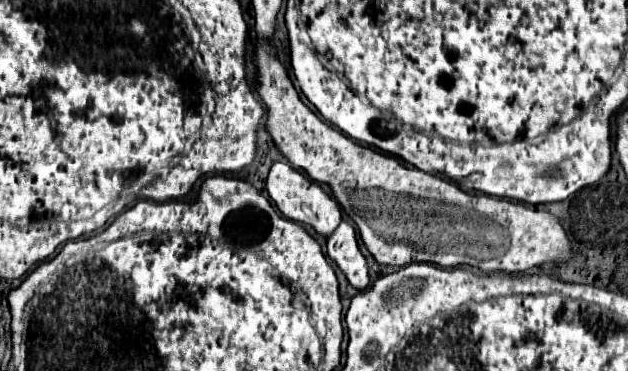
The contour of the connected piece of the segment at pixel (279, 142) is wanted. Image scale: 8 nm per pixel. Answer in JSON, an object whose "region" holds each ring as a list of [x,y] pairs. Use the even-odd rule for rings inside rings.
{"region":[[[260,40],[256,44],[254,62],[260,72],[258,94],[266,102],[266,108],[268,108],[266,130],[272,134],[276,146],[290,160],[294,168],[306,170],[314,182],[326,182],[332,188],[338,204],[356,222],[362,242],[366,244],[366,248],[370,250],[370,254],[376,258],[378,264],[406,266],[410,262],[428,262],[428,264],[438,264],[444,268],[452,268],[458,264],[470,264],[470,266],[478,266],[484,272],[486,270],[488,272],[496,272],[496,270],[524,272],[532,266],[540,266],[544,262],[562,262],[570,256],[570,242],[564,234],[564,228],[552,214],[530,210],[518,202],[490,198],[486,194],[462,192],[458,186],[434,174],[428,174],[416,168],[406,168],[394,156],[356,144],[352,138],[344,136],[338,128],[322,122],[314,112],[310,112],[308,106],[304,106],[304,102],[300,102],[300,96],[294,90],[282,62],[276,56],[272,56],[270,48],[262,44]],[[398,194],[400,196],[414,194],[414,202],[410,204],[400,202]]]}

